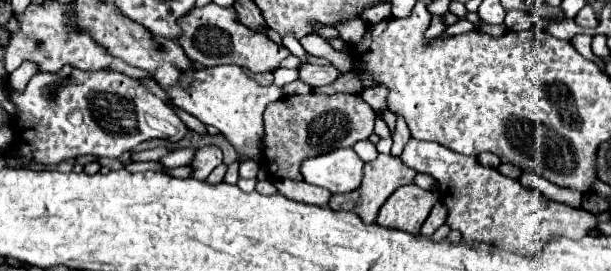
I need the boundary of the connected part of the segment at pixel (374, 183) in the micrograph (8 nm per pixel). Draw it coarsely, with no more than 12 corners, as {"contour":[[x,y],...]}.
{"contour":[[398,157],[364,165],[354,193],[332,195],[330,209],[374,223],[378,209],[416,171]]}

